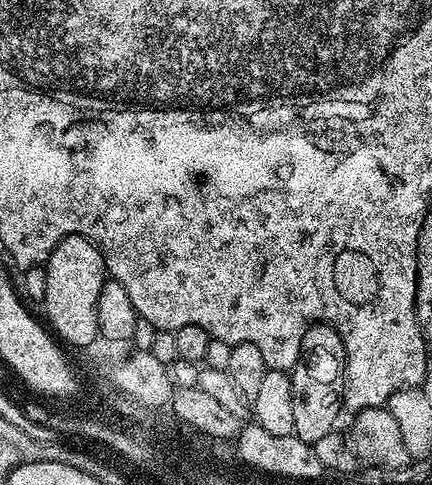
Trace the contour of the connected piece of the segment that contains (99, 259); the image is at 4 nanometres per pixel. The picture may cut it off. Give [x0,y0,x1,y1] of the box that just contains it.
[43,235,107,349]

